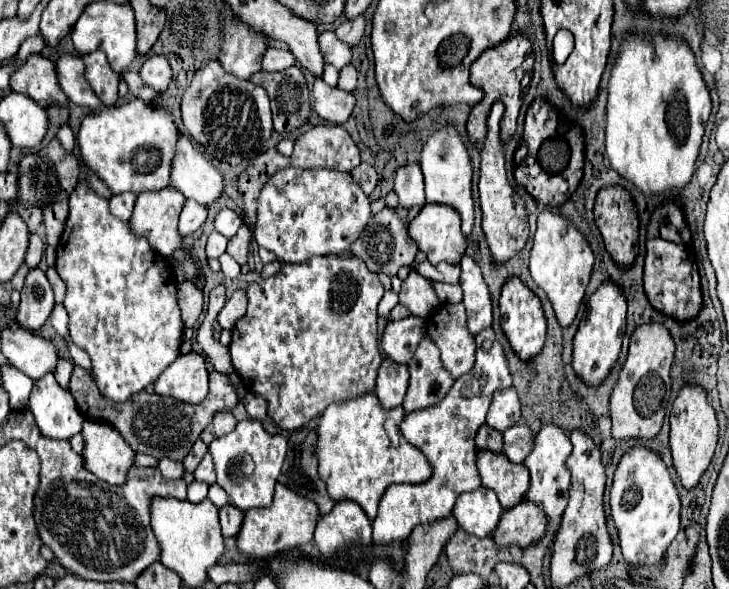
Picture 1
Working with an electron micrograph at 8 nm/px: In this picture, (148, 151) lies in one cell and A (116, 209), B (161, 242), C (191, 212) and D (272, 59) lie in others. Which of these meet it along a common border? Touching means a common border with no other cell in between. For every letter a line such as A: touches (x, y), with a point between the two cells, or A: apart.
A: touches (125, 192)
B: touches (152, 190)
C: apart
D: apart

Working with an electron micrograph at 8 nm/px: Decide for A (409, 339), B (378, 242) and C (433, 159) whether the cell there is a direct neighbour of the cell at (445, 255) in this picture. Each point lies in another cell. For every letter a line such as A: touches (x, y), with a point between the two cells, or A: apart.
A: apart
B: touches (411, 238)
C: touches (456, 214)

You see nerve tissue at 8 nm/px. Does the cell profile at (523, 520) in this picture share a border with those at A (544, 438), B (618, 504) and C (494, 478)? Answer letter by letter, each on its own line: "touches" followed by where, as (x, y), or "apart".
A: touches (537, 507)
B: apart
C: touches (513, 506)

